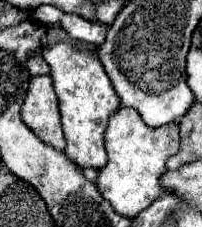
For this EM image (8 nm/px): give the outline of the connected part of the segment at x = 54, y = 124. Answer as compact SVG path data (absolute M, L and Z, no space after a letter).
M49 75L33 77L25 103L21 107L21 119L37 137L55 149L65 147L65 137L61 129L61 115L57 107L57 95L53 91L53 81Z

